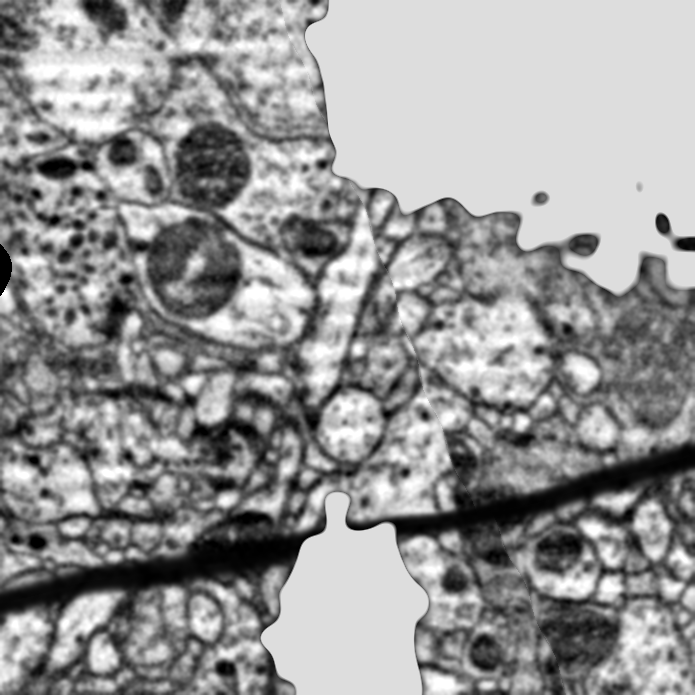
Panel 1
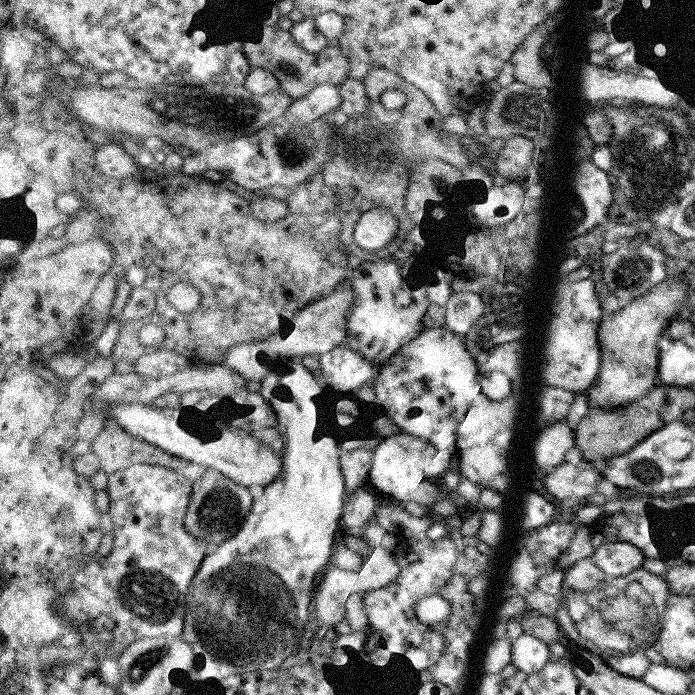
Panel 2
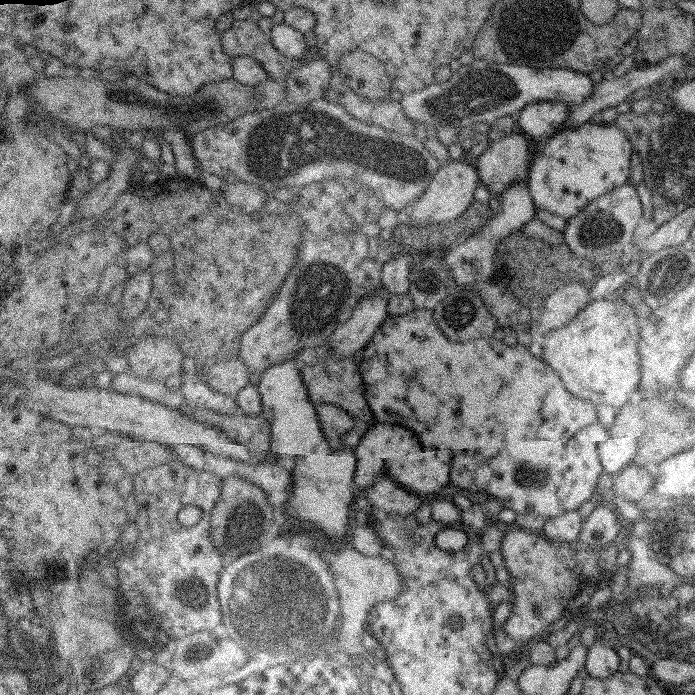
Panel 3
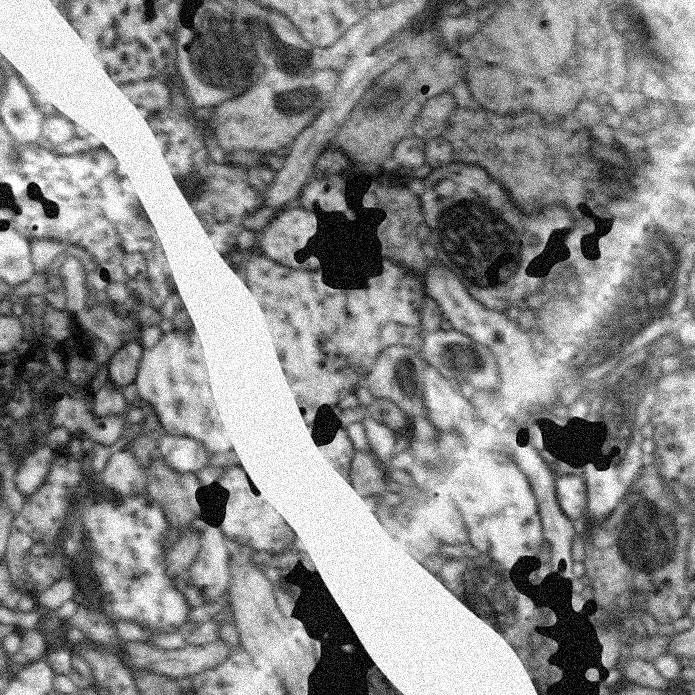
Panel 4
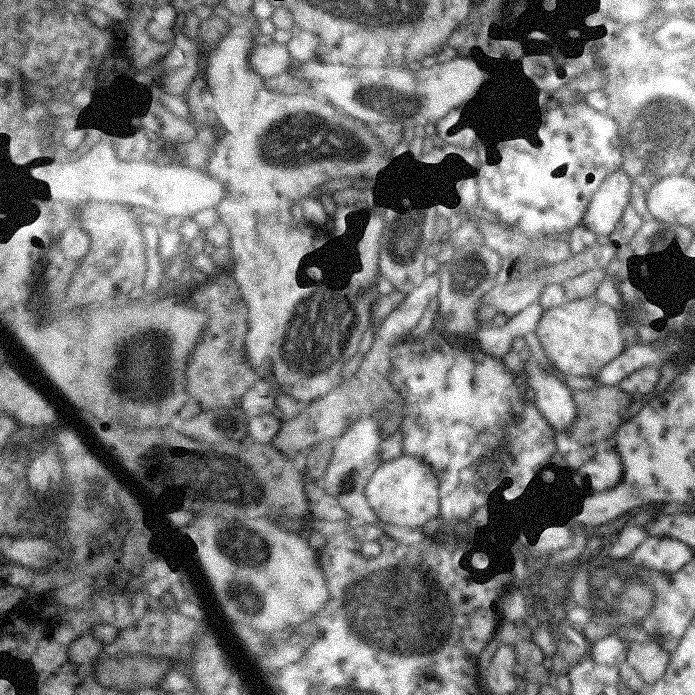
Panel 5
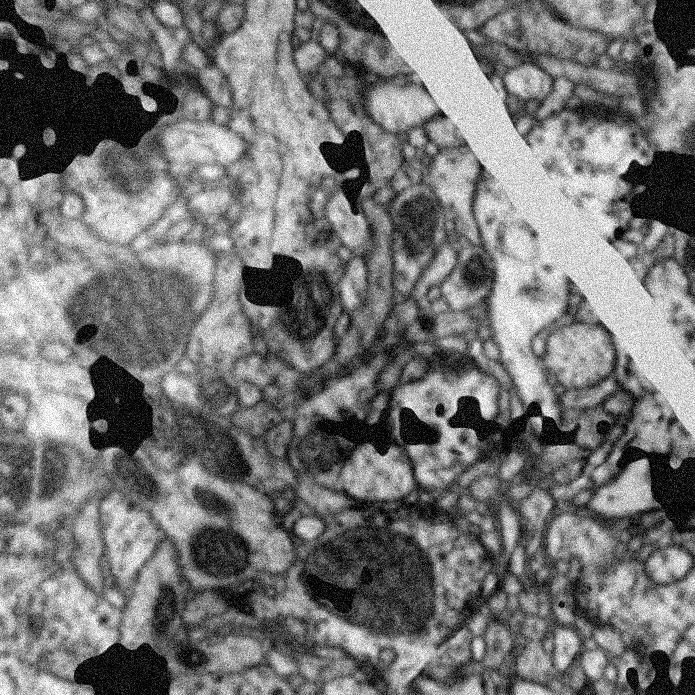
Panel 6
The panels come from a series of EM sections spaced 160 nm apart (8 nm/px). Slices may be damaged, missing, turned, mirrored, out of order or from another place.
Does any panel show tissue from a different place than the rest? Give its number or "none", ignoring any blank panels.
none

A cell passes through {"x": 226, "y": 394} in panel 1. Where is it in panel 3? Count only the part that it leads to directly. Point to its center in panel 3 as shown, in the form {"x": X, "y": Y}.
{"x": 365, "y": 582}

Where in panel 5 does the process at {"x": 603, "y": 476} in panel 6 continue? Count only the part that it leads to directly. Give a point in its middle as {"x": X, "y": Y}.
{"x": 605, "y": 472}

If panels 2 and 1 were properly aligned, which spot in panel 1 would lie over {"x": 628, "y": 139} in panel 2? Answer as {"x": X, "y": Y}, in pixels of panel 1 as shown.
{"x": 612, "y": 615}

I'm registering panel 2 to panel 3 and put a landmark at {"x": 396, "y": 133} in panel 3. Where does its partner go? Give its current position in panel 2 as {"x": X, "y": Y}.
{"x": 423, "y": 148}

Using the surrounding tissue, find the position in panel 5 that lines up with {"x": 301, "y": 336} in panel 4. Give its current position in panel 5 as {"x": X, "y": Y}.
{"x": 474, "y": 412}

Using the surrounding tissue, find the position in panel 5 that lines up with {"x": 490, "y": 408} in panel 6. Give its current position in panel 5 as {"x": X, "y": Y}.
{"x": 489, "y": 393}

